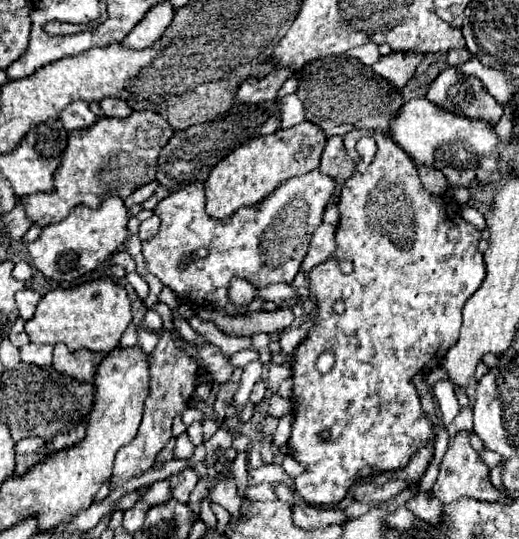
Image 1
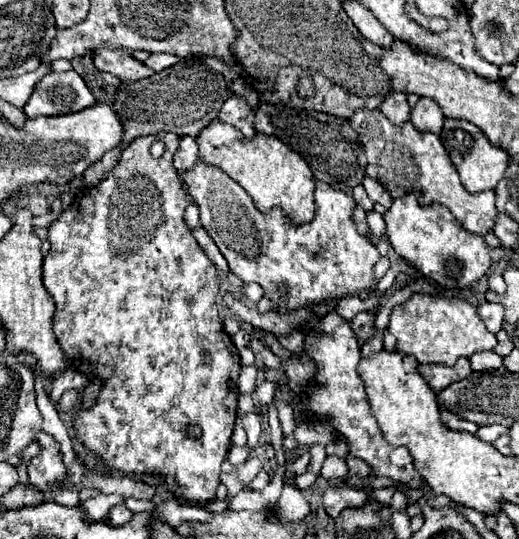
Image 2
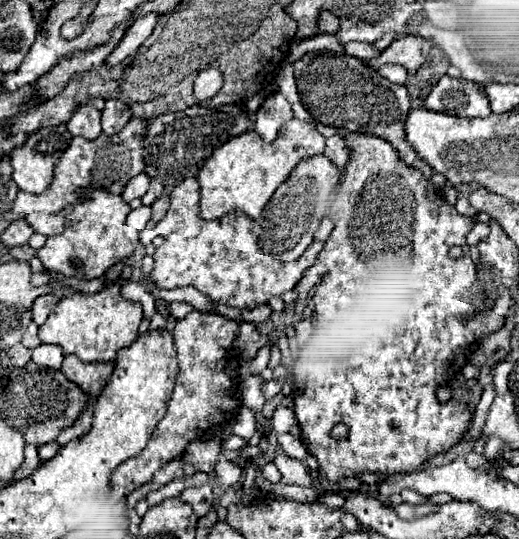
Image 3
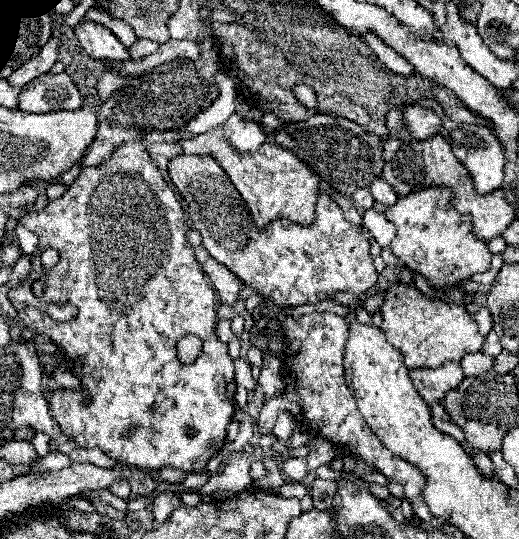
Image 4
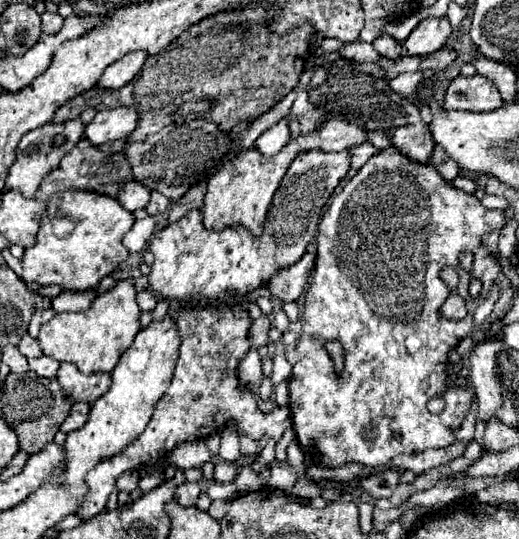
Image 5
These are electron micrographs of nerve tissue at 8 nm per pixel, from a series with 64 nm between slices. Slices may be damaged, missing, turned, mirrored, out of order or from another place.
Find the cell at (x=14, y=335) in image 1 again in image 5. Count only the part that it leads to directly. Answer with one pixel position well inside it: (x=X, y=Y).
(x=29, y=346)

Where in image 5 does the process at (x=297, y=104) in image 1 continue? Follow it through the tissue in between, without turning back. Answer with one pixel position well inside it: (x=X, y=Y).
(x=271, y=142)

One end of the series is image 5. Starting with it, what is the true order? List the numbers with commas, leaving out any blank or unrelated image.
5, 4, 3, 2, 1

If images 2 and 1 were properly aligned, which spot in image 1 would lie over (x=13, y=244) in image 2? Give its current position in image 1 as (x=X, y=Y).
(x=517, y=246)

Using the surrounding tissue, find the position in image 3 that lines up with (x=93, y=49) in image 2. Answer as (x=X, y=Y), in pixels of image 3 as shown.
(x=423, y=51)

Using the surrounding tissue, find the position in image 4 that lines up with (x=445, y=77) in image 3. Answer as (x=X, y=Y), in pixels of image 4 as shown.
(x=68, y=74)

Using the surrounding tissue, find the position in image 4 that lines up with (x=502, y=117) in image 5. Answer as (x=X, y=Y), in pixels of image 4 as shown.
(x=17, y=118)

